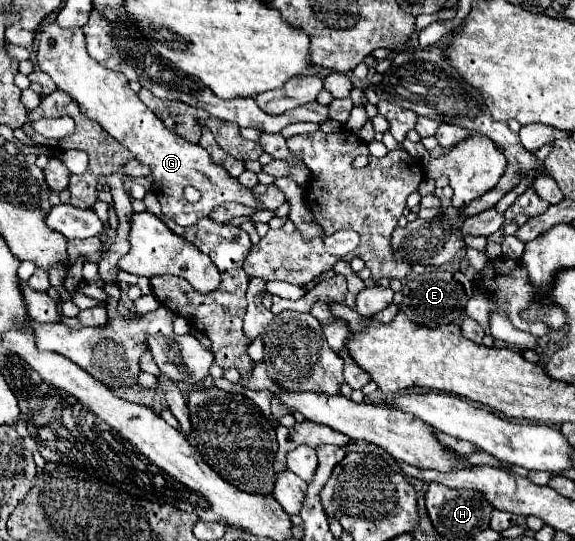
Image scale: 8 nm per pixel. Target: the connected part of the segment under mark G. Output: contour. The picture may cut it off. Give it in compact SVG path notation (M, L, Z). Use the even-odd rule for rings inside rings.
M47 23L41 29L37 63L41 71L45 71L61 91L69 93L79 103L81 111L89 119L95 119L111 137L123 143L139 159L139 163L151 169L153 193L159 197L161 211L165 217L171 217L177 225L195 225L199 219L209 217L213 209L229 201L251 205L251 209L255 211L261 209L255 203L253 193L239 185L239 181L233 179L223 167L215 165L203 147L193 145L181 139L179 135L171 133L163 125L163 121L137 97L123 73L109 71L103 65L99 65L93 57L89 57L85 49L85 37L79 27L63 29L57 23ZM185 185L193 185L201 191L201 199L195 205L183 197Z

